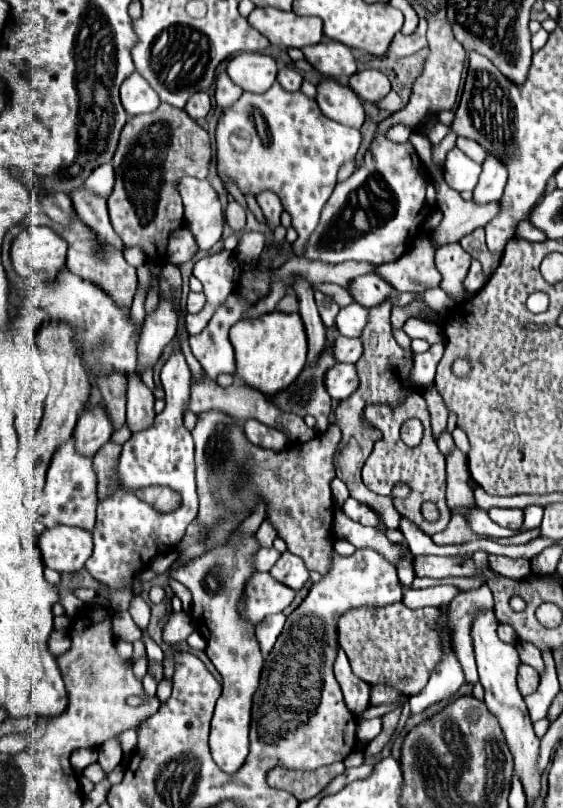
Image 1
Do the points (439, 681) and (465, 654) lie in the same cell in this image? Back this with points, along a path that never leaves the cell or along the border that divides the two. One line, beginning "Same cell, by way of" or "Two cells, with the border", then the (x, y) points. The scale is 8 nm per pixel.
Two cells, with the border (449, 604), (453, 642), (456, 644), (455, 652), (464, 670), (465, 683)

